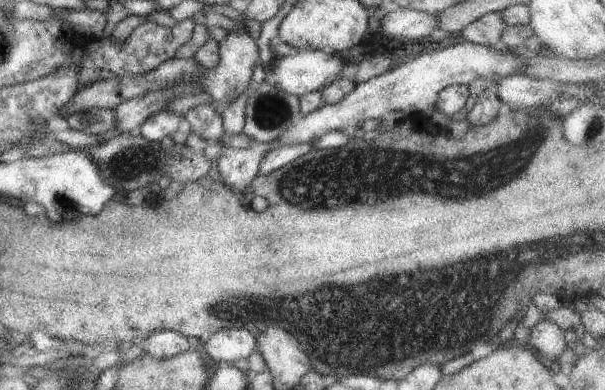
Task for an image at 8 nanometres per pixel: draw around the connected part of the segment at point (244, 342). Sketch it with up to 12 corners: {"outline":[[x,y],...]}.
{"outline":[[222,328],[203,338],[214,362],[233,364],[257,349],[256,334]]}

